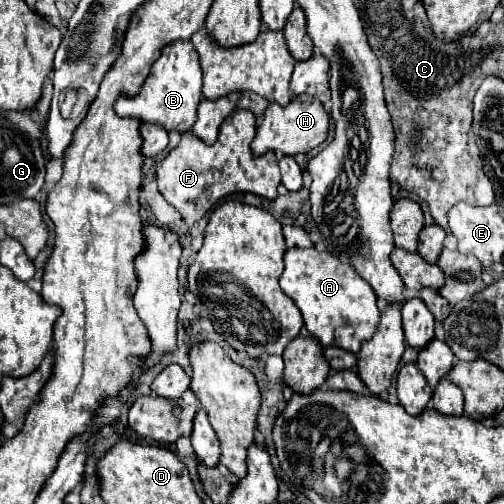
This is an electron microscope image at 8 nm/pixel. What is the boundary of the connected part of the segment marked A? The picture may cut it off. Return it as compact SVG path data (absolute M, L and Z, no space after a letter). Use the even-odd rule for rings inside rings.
M315 247L287 249L285 271L279 279L279 287L299 307L305 329L323 347L341 347L357 353L365 339L371 339L377 331L379 309L375 291L365 283L349 263L341 263L331 253L321 253Z

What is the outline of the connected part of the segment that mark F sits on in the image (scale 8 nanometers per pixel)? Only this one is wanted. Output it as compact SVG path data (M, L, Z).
M235 111L221 123L217 143L205 145L195 135L183 133L179 145L173 151L169 151L161 163L157 163L159 191L165 197L165 201L181 213L187 225L195 225L207 211L215 207L219 199L231 193L241 191L265 199L275 199L279 183L283 183L287 191L299 191L303 187L301 167L295 163L293 157L281 157L277 167L275 153L265 153L261 157L253 155L249 143L255 137L255 123L257 119L251 111Z

